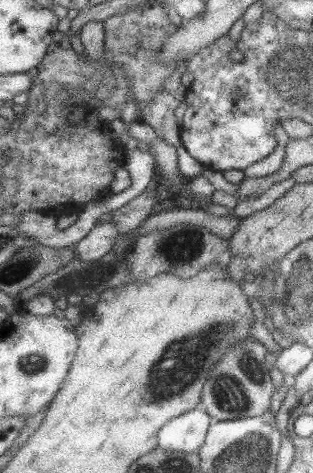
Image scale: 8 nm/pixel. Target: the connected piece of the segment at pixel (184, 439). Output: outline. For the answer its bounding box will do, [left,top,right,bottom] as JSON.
[158,406,213,453]

